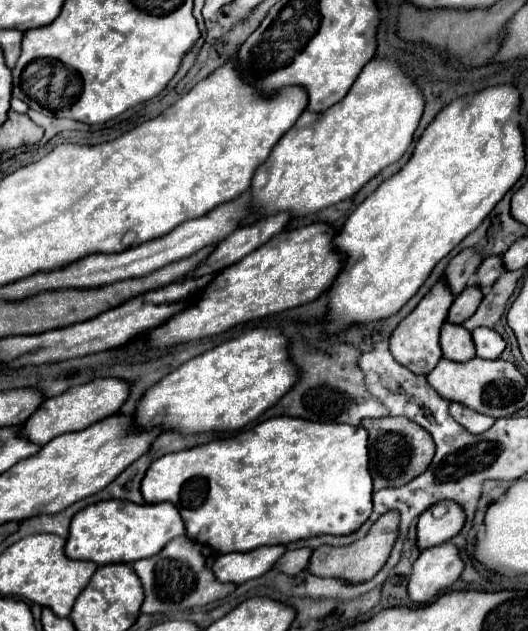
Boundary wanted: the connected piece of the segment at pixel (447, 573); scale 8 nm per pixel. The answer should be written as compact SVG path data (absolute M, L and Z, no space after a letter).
M448 541L438 547L424 549L412 565L408 595L414 603L426 603L440 591L448 589L464 571L458 549Z

